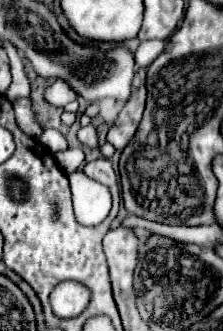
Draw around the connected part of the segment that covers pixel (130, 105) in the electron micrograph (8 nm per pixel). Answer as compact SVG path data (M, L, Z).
M140 68L134 92L132 92L130 100L126 102L126 106L122 108L116 124L108 132L108 142L116 150L124 150L126 148L126 144L134 138L134 134L138 130L138 124L142 120L142 112L144 112L144 104L146 104L144 78L146 78L146 68Z

